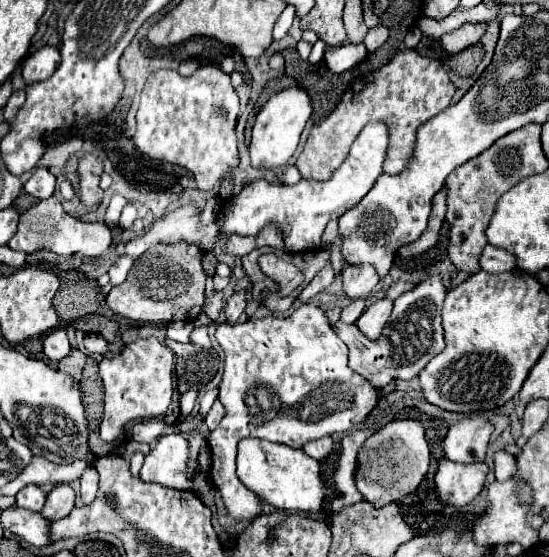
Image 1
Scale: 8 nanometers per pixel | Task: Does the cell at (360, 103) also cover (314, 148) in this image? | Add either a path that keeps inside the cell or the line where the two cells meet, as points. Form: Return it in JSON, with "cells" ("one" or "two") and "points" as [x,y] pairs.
{"cells":"one","points":[[339,130]]}

